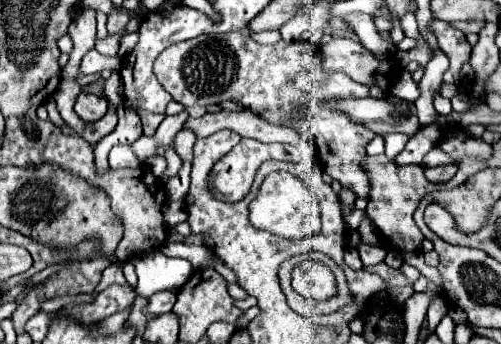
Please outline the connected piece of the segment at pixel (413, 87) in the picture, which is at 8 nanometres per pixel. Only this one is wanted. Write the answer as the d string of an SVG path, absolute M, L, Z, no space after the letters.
M401 71L399 77L391 83L389 87L389 93L391 95L397 95L405 101L415 101L419 97L419 89L417 89L417 83L411 79L411 73L409 71Z

